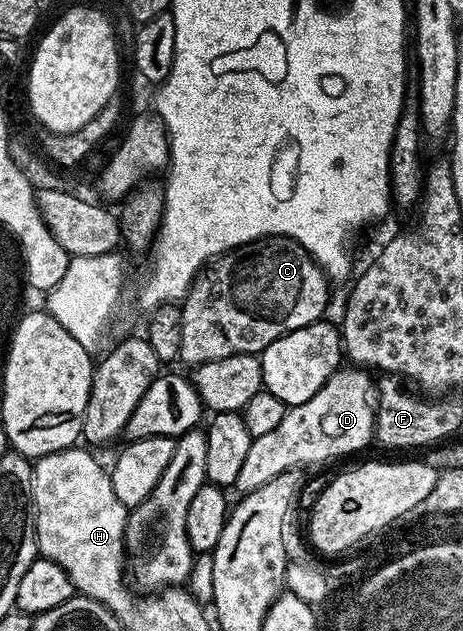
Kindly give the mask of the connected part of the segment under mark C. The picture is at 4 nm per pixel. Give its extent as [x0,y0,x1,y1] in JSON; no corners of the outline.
[178,235,330,369]

